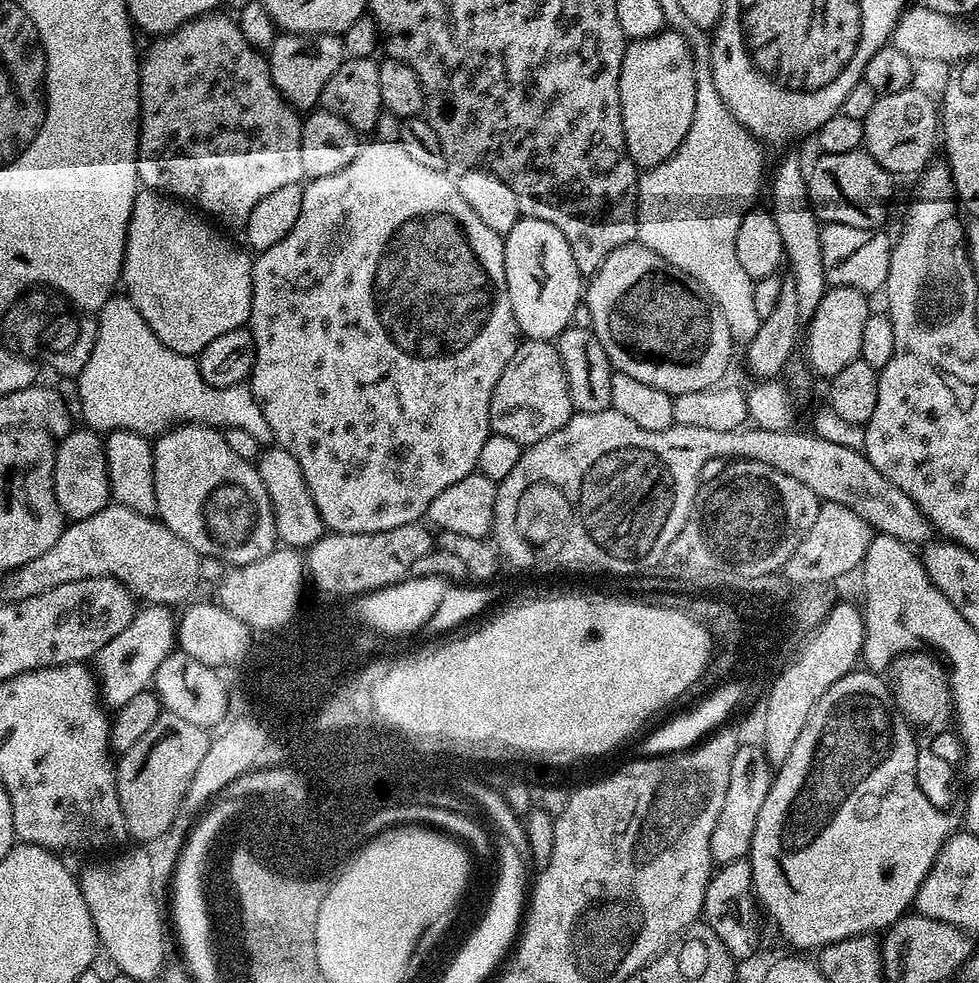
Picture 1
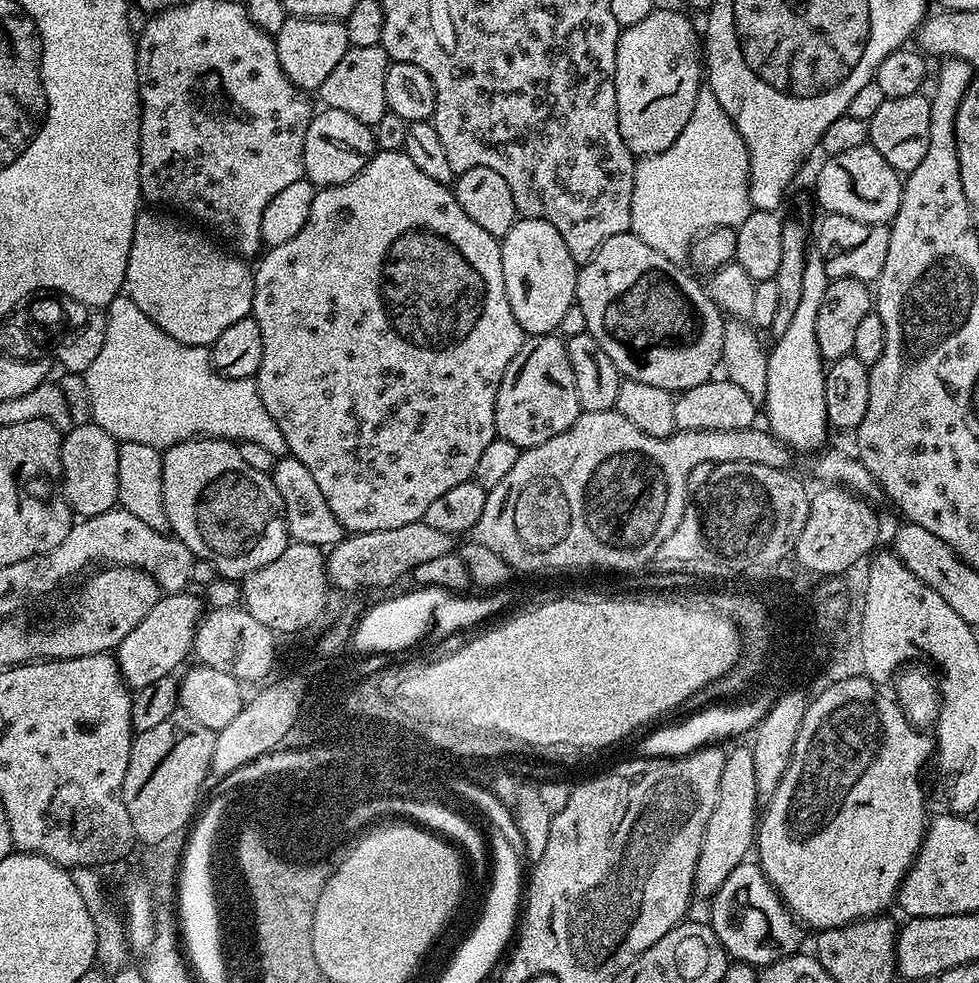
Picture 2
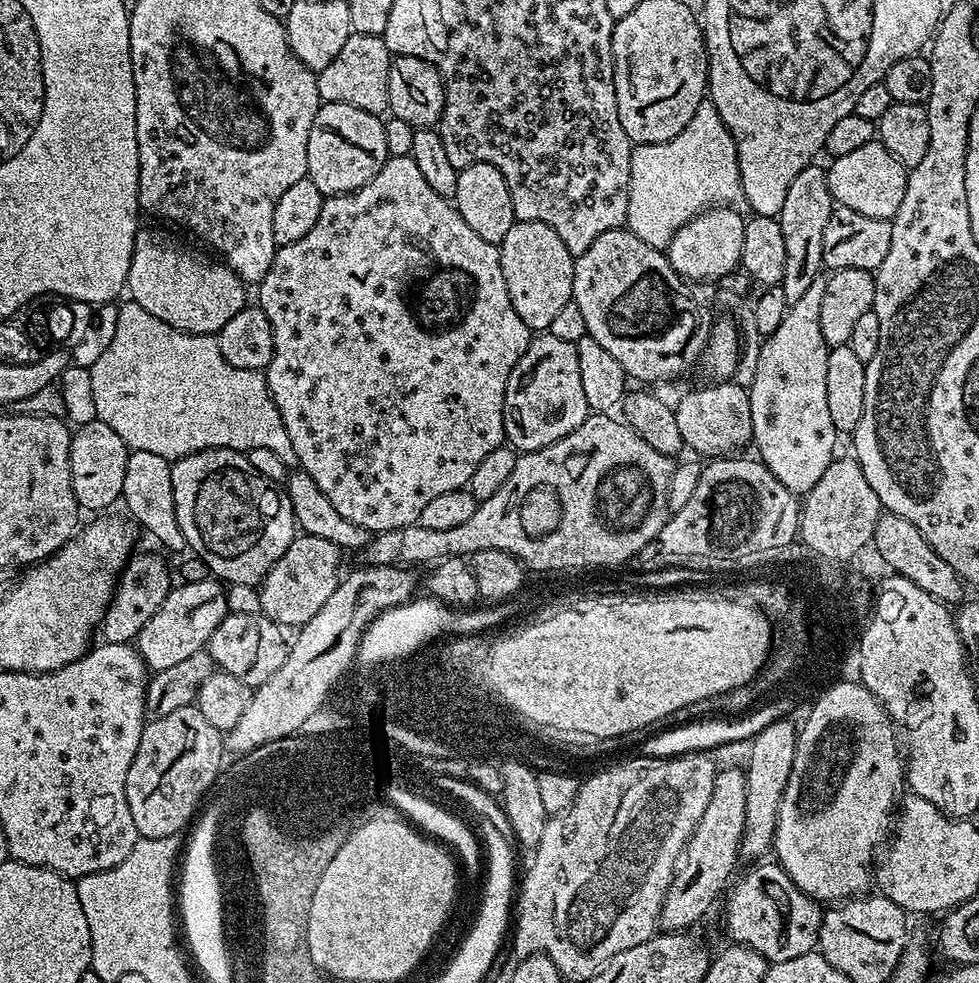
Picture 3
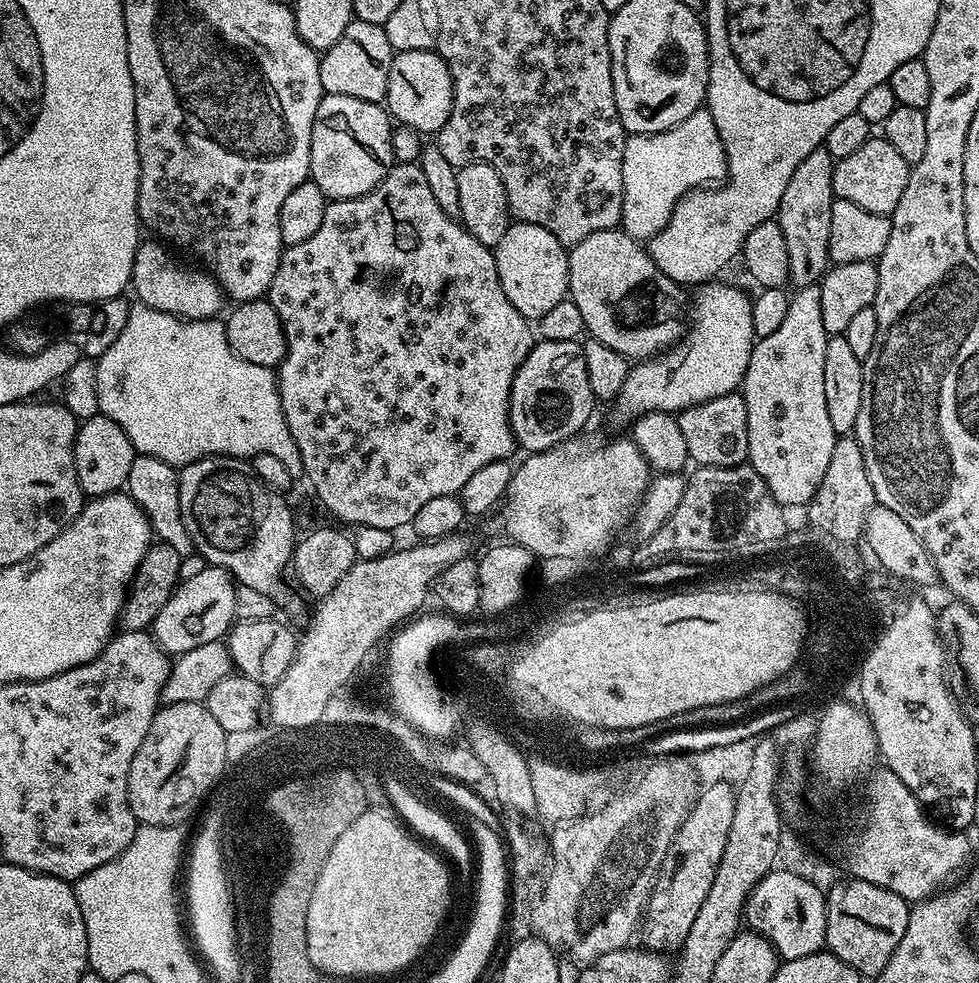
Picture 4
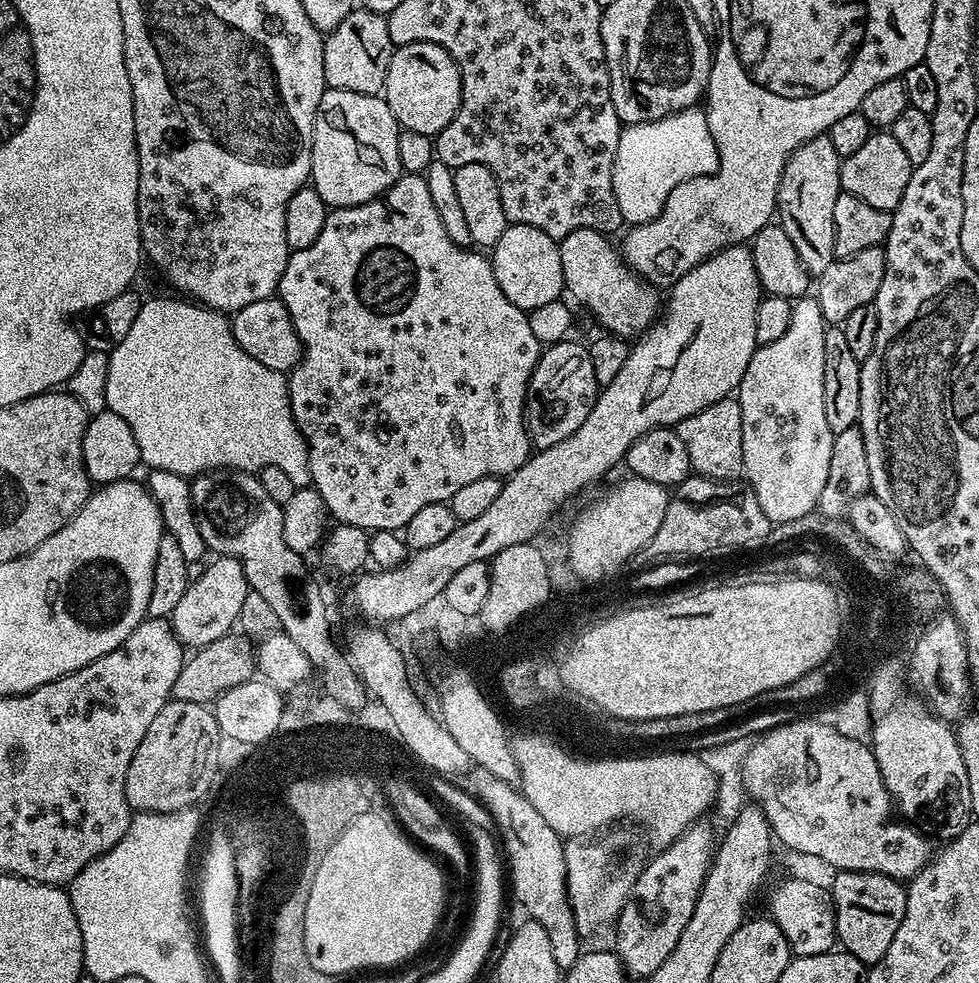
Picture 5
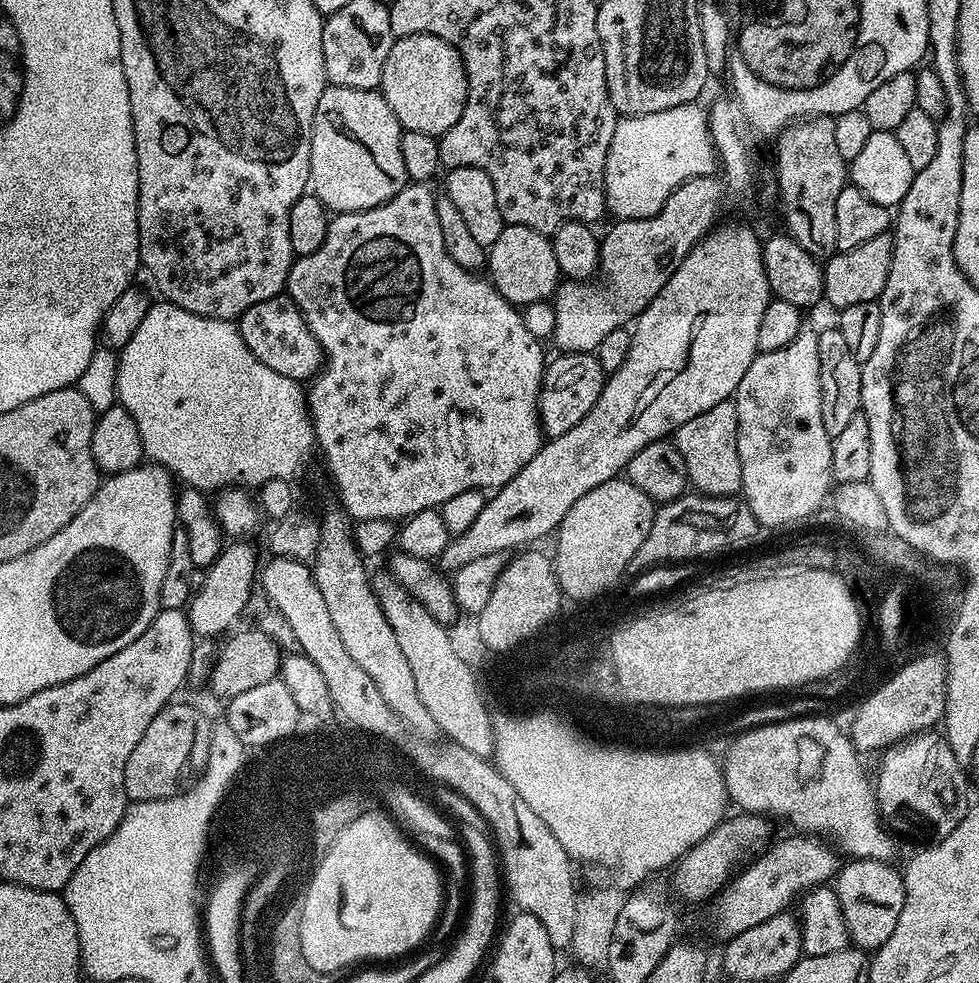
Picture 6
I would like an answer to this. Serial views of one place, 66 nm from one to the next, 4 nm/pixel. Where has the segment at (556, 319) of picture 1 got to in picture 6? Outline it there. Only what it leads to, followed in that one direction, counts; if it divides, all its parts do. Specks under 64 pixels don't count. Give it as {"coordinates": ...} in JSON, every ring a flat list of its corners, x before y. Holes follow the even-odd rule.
{"coordinates":[[505,224,498,242,487,249,486,272,493,286,517,306,549,299,562,280,551,239,538,230,530,230,530,226,513,224]]}

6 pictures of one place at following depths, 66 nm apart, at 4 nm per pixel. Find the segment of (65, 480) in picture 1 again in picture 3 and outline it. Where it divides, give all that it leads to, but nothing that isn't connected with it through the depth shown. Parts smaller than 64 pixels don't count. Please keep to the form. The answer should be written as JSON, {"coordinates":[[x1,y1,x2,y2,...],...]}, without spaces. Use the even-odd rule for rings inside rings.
{"coordinates":[[95,420,79,425,70,442,70,478,74,498,85,513,100,514,122,497,122,482,126,482,126,462,130,449,106,422],[104,508,104,509,103,509]]}

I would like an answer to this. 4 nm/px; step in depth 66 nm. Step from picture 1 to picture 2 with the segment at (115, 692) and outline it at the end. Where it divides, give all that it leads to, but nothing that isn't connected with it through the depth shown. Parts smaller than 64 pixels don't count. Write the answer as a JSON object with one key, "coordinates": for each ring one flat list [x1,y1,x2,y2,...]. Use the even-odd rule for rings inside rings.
{"coordinates":[[192,590,161,595,154,610,150,610,150,614,146,614,146,618,142,618,142,622,138,622,138,626,134,626,134,630,130,630,114,650,124,683,129,689,150,686,150,682,177,671,175,668,193,651,196,627,205,612,205,601,199,595,196,597]]}

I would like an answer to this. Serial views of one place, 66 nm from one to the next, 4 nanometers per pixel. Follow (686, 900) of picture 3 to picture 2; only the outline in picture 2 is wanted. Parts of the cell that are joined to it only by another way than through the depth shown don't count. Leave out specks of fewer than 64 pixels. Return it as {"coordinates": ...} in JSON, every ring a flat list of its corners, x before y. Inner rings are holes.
{"coordinates":[[751,747,736,748,724,757,722,783,718,786,718,802,714,802,714,814,706,822,706,834,702,834,702,850,698,854,694,892,697,897,710,898,730,878,734,866,749,859,758,831,758,808,761,803,754,775,754,754]]}

